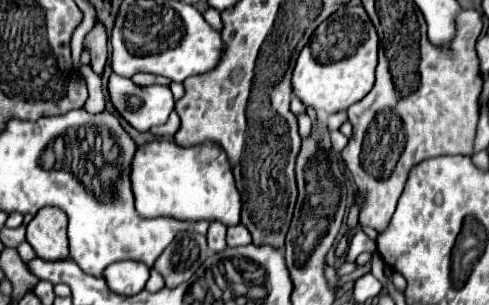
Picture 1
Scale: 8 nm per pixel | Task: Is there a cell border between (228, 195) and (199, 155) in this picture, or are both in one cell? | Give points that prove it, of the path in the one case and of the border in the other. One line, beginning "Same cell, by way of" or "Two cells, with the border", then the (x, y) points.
Same cell, by way of (211, 176)

